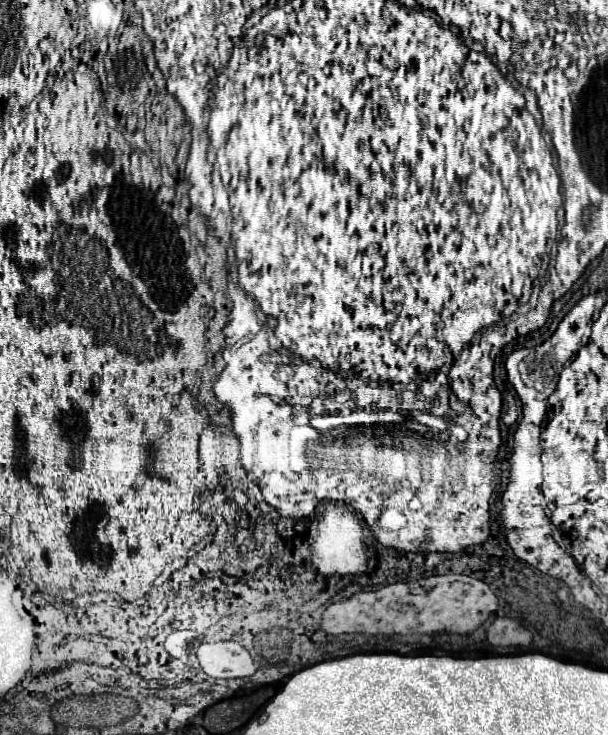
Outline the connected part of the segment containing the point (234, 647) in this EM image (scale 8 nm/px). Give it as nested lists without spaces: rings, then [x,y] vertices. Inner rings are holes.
[[[236,641],[202,643],[196,653],[202,671],[216,679],[244,679],[258,669],[250,653]]]

